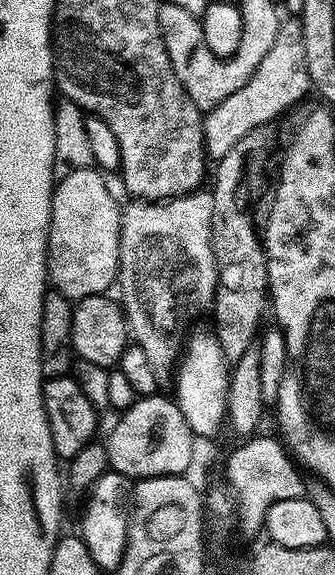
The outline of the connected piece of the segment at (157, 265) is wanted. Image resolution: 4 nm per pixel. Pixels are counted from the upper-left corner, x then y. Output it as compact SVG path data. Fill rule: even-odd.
M202 189L200 191L194 191L190 195L184 195L182 198L175 198L165 200L162 203L147 203L144 201L135 201L124 208L122 212L121 221L121 255L120 255L120 269L118 271L117 291L119 291L119 302L122 306L122 310L125 313L125 318L128 321L130 338L132 342L143 349L143 353L147 356L147 361L150 362L151 369L155 372L156 381L159 385L165 385L165 383L172 382L180 355L181 355L181 343L179 347L179 341L174 336L177 329L177 309L175 307L177 301L175 297L175 286L180 285L181 288L187 289L193 292L193 299L197 303L209 303L212 304L217 298L217 258L213 252L213 196L208 190Z

